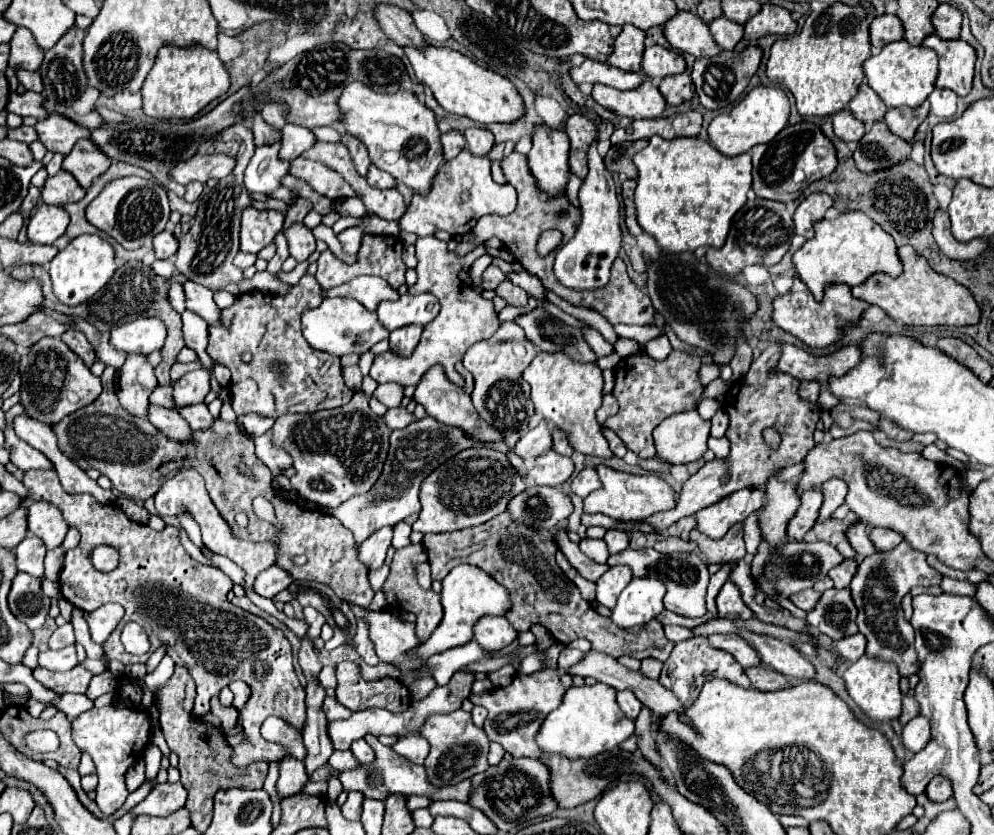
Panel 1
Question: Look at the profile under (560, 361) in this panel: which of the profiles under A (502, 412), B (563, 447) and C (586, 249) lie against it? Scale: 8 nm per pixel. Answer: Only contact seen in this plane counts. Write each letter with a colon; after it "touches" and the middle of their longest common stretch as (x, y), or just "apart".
A: touches (528, 382)
B: touches (567, 436)
C: apart

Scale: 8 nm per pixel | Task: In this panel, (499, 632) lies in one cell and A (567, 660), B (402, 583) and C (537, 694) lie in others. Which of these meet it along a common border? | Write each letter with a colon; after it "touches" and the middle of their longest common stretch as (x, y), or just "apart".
A: apart
B: apart
C: apart

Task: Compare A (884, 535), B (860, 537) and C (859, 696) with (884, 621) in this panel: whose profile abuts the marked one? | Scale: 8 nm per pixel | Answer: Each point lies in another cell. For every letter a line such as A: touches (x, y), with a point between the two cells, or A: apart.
A: touches (892, 548)
B: touches (871, 555)
C: touches (887, 660)

